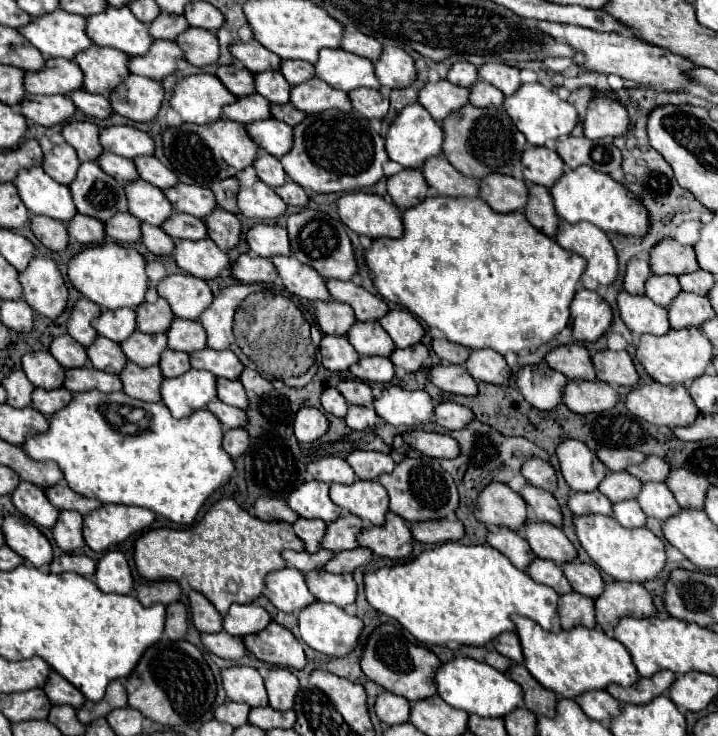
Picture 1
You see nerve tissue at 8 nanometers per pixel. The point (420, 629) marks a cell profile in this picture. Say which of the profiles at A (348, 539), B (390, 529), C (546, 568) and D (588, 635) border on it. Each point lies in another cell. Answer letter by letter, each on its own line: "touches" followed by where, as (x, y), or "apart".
A: apart
B: touches (402, 560)
C: touches (542, 583)
D: touches (530, 619)

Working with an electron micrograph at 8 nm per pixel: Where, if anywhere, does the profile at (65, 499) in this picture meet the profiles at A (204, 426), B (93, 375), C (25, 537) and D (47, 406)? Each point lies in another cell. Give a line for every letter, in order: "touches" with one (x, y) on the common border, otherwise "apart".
A: touches (80, 493)
B: apart
C: apart
D: apart

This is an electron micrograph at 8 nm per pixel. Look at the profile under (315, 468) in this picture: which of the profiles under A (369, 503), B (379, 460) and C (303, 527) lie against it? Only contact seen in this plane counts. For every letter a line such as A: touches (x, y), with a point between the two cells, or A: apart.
A: touches (344, 483)
B: touches (352, 468)
C: apart

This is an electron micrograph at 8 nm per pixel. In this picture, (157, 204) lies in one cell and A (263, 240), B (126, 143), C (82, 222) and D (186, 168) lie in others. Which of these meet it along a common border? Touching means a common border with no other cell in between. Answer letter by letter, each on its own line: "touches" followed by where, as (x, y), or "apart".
A: apart
B: apart
C: apart
D: apart

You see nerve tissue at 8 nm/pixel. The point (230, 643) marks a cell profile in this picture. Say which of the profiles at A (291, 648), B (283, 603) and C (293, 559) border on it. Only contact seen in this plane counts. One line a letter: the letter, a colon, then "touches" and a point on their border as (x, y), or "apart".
A: touches (244, 645)
B: apart
C: apart

